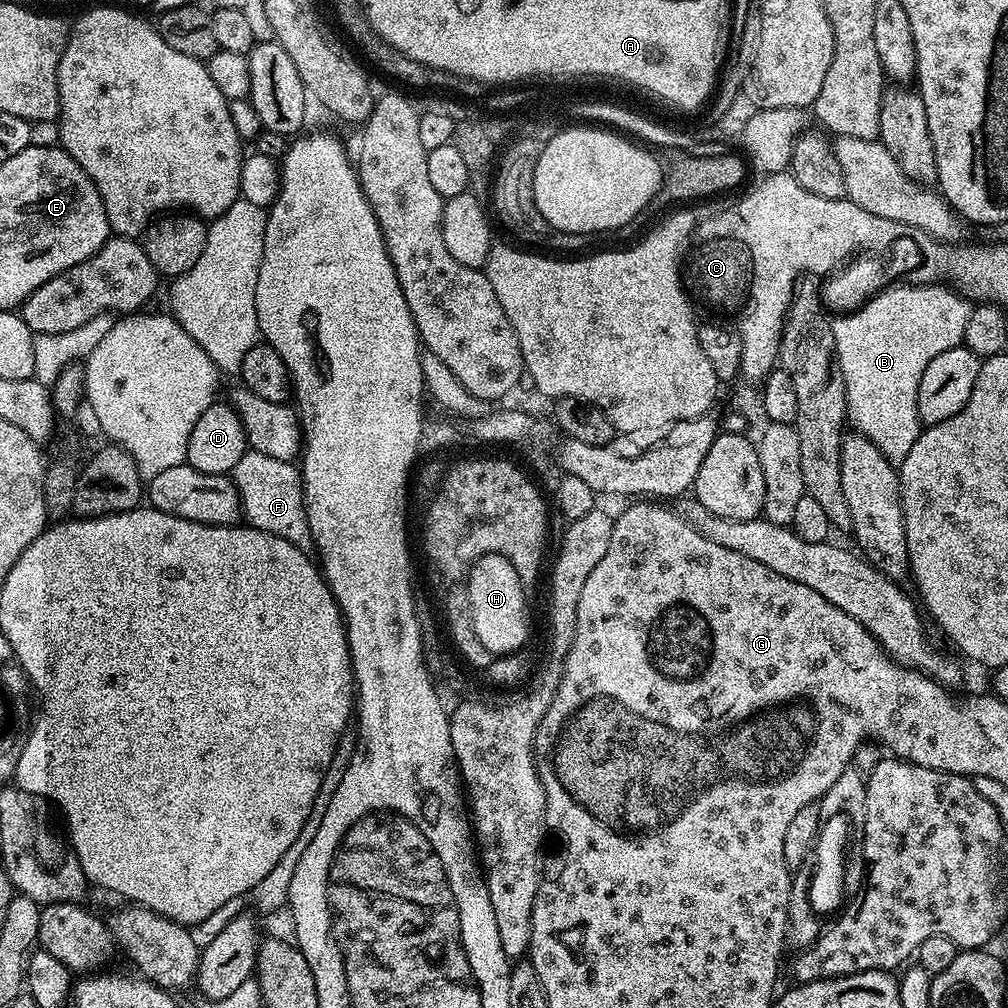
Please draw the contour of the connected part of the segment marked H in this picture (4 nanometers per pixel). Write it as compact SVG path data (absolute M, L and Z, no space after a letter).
M486 554L475 560L467 574L466 587L470 594L470 610L474 610L474 631L486 645L486 650L499 657L529 643L528 600L524 597L526 586L506 557Z

